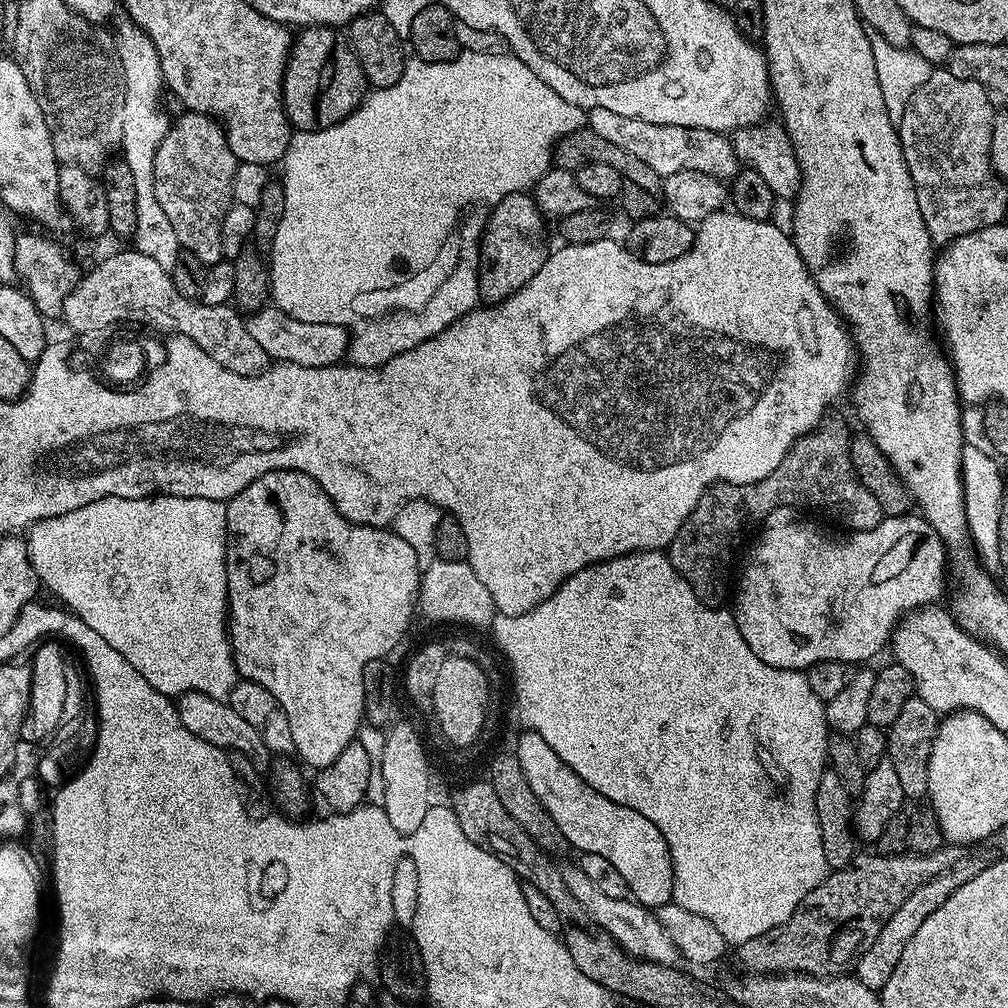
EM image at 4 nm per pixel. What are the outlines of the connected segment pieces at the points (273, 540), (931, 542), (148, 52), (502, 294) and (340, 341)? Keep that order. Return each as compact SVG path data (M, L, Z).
M278 470L277 472L262 474L262 478L254 478L254 482L250 482L250 486L246 486L246 490L242 490L233 500L227 501L227 506L226 526L228 527L228 546L224 561L226 562L226 574L228 575L228 635L232 642L232 657L236 660L237 673L245 680L253 680L262 686L266 686L266 690L270 690L270 694L274 694L274 698L278 698L282 710L286 710L286 718L290 718L290 734L294 738L294 746L296 747L295 755L297 757L301 756L301 758L312 767L312 770L325 768L326 766L330 766L330 762L334 762L334 758L338 758L338 754L342 754L342 750L346 750L346 746L350 746L356 740L357 728L365 719L364 671L366 670L366 666L372 660L385 659L385 657L389 655L387 652L403 638L404 628L411 626L412 615L417 615L418 601L420 598L420 578L422 575L420 559L418 558L418 554L414 554L414 549L407 544L404 539L398 538L396 532L388 528L371 528L365 524L355 524L347 520L347 518L336 509L334 502L330 502L326 490L322 490L322 486L318 486L318 482L314 482L314 478L310 478L304 472Z
M794 508L770 510L770 514L758 529L758 535L755 537L757 540L751 541L752 549L749 550L748 557L745 558L744 565L740 568L740 581L737 584L735 581L734 584L734 599L730 604L732 617L736 619L736 625L742 638L746 638L746 646L750 646L750 650L754 650L754 654L758 654L758 658L762 658L762 662L775 668L793 670L807 670L818 662L830 662L831 660L837 660L838 663L849 666L863 665L871 656L876 656L883 648L885 651L889 647L892 631L900 623L901 616L914 612L917 608L935 605L939 601L936 599L944 592L944 575L947 577L950 572L950 553L944 546L943 538L929 526L923 515L885 516L882 522L878 522L878 526L874 526L874 530L844 534L841 540L832 540L830 533L823 532L818 525L811 524L808 520L800 520L800 516L801 513Z
M124 18L114 28L116 52L120 56L120 65L124 71L124 101L122 102L122 162L134 178L134 190L136 191L136 209L138 210L138 222L132 231L131 239L136 240L135 251L146 254L158 266L169 270L175 269L175 264L182 257L182 249L178 242L178 234L174 234L174 226L170 226L170 218L166 218L165 211L158 203L154 194L154 154L158 154L158 146L162 146L162 138L166 138L169 125L160 124L156 116L148 120L148 124L132 124L132 112L140 116L147 110L148 104L156 100L156 91L162 88L160 74L160 59L156 53L154 42L142 31L137 24Z
M527 191L506 194L502 202L492 207L488 225L480 238L480 270L476 281L480 287L480 300L485 305L501 304L513 296L538 270L550 255L550 248L544 245L544 223L546 217L536 206L536 201Z
M275 306L257 309L247 317L246 323L251 336L258 341L258 346L262 346L262 350L266 350L272 362L317 368L341 363L348 351L350 334L342 326L326 322L302 322Z

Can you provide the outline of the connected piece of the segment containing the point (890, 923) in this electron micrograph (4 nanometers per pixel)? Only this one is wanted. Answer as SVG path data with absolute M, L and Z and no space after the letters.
M965 855L946 872L918 886L918 890L914 890L914 894L910 894L910 898L906 898L906 902L902 902L902 906L898 906L898 910L894 910L892 917L885 922L884 929L878 934L874 946L870 946L870 950L863 952L856 961L854 965L856 979L868 988L877 990L884 988L890 974L894 974L894 966L898 966L898 958L902 958L902 950L906 950L906 942L914 938L914 930L918 930L918 926L922 926L922 922L926 922L926 918L930 918L930 914L934 914L934 910L938 910L938 906L942 906L942 902L946 902L946 898L950 898L954 890L958 890L958 886L970 882L970 878L978 875L984 867L986 867L986 860L982 857Z

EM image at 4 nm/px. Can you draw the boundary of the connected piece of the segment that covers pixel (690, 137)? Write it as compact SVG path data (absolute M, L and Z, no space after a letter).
M601 108L591 109L587 113L586 124L594 130L594 134L614 142L614 146L622 146L622 150L636 155L641 162L646 162L646 166L650 166L650 170L654 170L662 178L678 174L682 170L698 170L710 174L716 180L728 182L742 167L729 137L718 132L642 122L638 118L626 118L622 114L614 114L614 110Z

